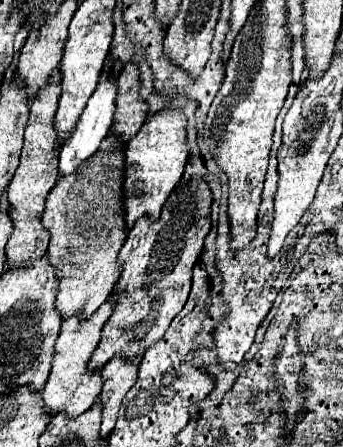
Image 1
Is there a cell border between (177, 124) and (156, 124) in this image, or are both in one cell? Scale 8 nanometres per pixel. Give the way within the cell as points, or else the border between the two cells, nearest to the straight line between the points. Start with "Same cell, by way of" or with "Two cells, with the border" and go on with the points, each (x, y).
Same cell, by way of (167, 124)

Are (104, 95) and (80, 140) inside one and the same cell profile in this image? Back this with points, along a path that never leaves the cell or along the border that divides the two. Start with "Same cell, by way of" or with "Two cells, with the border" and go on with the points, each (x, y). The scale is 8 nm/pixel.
Same cell, by way of (91, 119)

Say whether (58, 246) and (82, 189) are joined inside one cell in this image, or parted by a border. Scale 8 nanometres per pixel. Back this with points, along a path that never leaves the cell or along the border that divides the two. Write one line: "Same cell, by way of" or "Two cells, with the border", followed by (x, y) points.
Same cell, by way of (77, 218)

